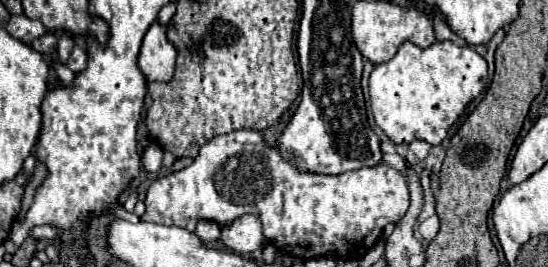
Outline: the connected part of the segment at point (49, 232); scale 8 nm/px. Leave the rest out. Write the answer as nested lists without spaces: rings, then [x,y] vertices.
[[[46,224],[46,226],[36,226],[36,228],[32,228],[30,230],[30,236],[32,238],[46,238],[48,242],[52,242],[54,238],[60,238],[62,236],[62,230],[58,230],[56,226],[50,226],[50,224]]]

